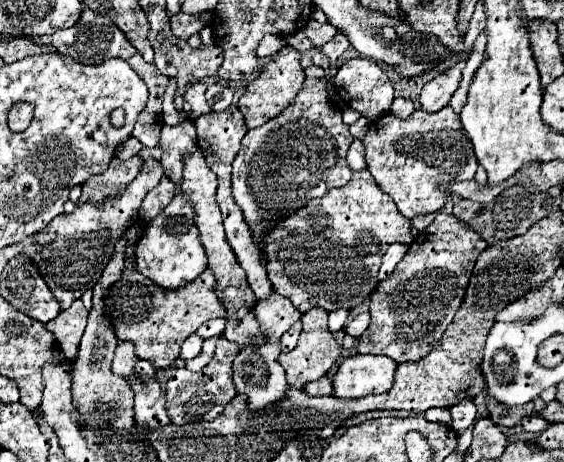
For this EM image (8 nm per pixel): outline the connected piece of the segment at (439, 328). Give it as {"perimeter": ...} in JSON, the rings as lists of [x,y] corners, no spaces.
{"perimeter":[[[437,212],[431,226],[419,232],[419,236],[415,236],[415,240],[411,242],[407,254],[397,264],[397,268],[383,282],[379,282],[375,292],[371,294],[371,302],[369,302],[371,324],[363,332],[363,336],[357,338],[357,352],[359,354],[383,354],[383,356],[393,358],[397,364],[425,358],[433,350],[433,346],[441,340],[447,326],[453,322],[453,316],[463,302],[465,288],[469,284],[469,276],[475,266],[475,260],[485,248],[487,248],[485,240],[481,240],[477,232],[467,228],[453,214]]]}

